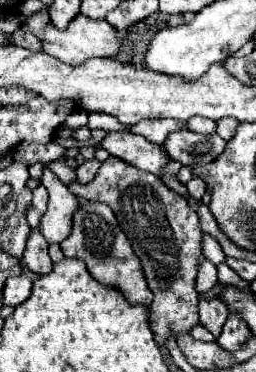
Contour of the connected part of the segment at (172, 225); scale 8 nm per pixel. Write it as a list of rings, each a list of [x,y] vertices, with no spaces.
[[[113,155],[101,163],[99,173],[91,183],[71,183],[73,195],[105,201],[117,221],[121,231],[127,235],[135,255],[141,261],[145,279],[155,299],[149,307],[151,311],[151,331],[165,339],[167,335],[183,335],[199,321],[195,291],[195,279],[199,271],[199,259],[203,257],[203,229],[197,211],[187,203],[187,199],[171,191],[157,175],[145,173]]]

